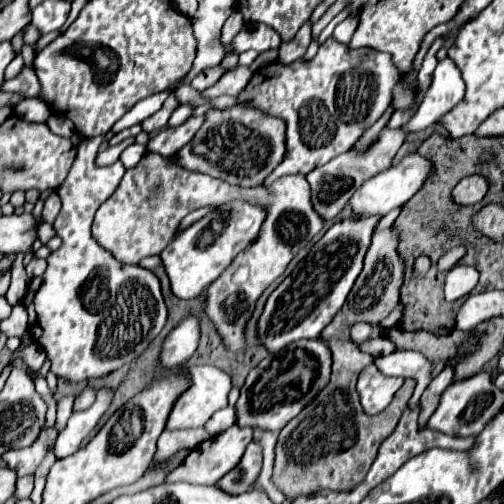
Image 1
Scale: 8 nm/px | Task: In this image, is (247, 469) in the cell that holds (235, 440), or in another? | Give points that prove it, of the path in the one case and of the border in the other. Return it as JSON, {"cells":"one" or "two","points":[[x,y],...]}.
{"cells":"two","points":[[217,485],[225,475],[228,475],[228,472],[236,469],[252,438]]}

